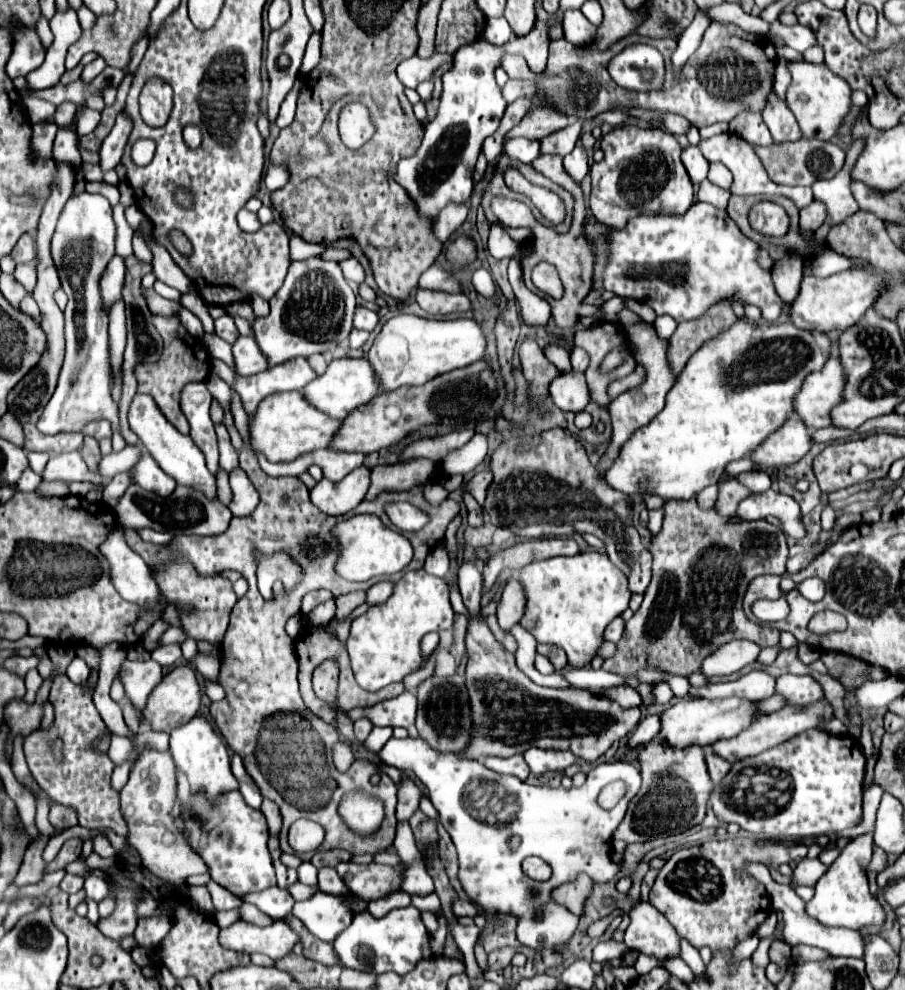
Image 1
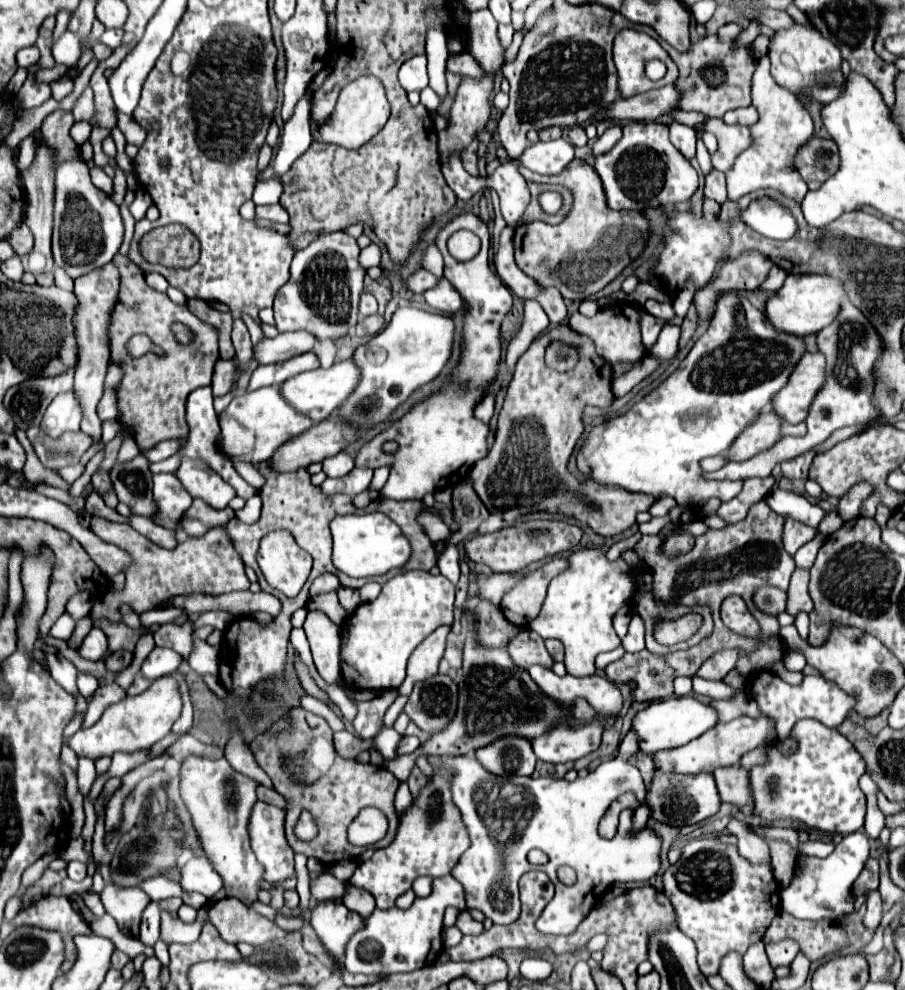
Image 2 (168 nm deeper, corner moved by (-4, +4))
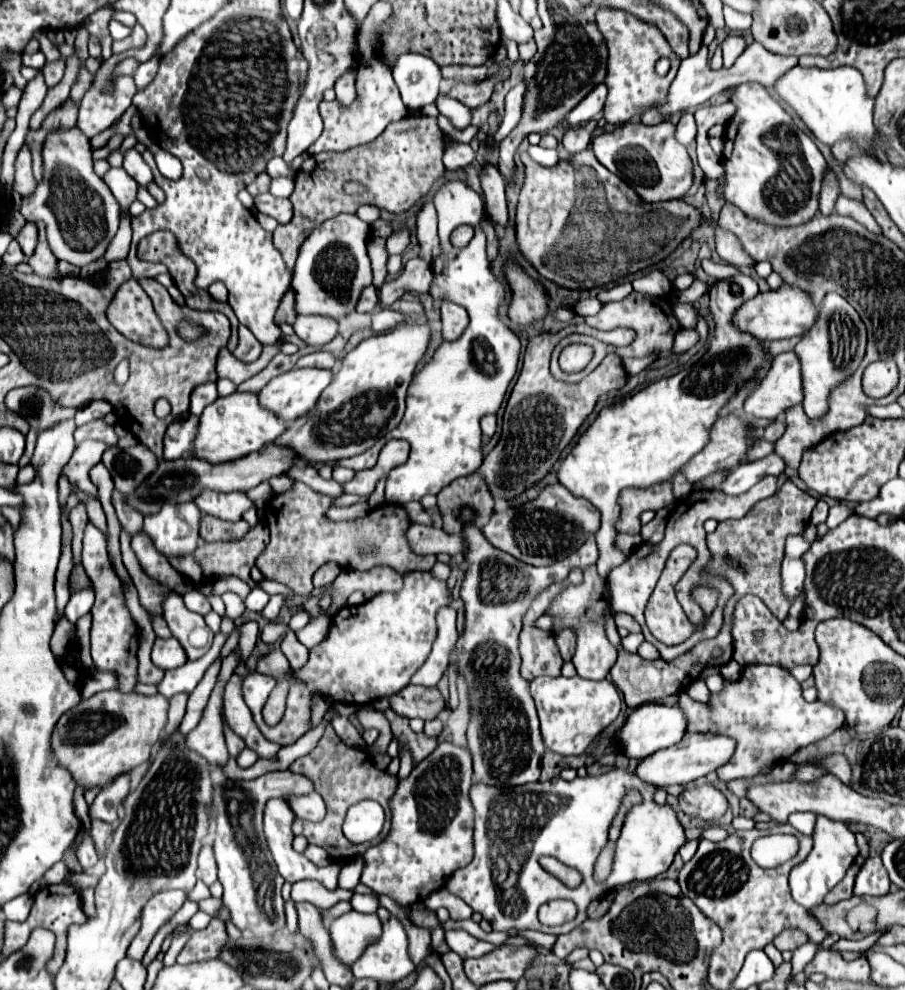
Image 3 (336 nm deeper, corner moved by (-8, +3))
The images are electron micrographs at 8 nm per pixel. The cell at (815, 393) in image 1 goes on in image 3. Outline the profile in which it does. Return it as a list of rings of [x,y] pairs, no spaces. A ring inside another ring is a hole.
[[[788,351],[774,357],[768,375],[746,399],[744,411],[748,417],[764,417],[774,421],[788,409],[802,405],[802,401],[804,389],[800,359],[794,351]]]

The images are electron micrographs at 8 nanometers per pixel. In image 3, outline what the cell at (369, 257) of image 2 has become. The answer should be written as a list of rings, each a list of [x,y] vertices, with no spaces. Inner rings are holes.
[[[406,227],[398,229],[398,231],[386,241],[386,251],[388,251],[388,255],[398,255],[398,253],[402,253],[402,251],[406,249],[406,245],[408,245],[408,237],[410,237],[410,233],[408,233]]]

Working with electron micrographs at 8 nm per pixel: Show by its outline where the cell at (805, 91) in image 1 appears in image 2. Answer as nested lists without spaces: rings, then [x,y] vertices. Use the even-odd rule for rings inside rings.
[[[794,22],[790,28],[784,30],[776,30],[774,36],[770,38],[770,46],[768,46],[768,58],[770,58],[770,74],[772,78],[788,88],[790,92],[800,90],[802,86],[810,86],[816,84],[814,82],[814,74],[818,72],[830,72],[840,68],[840,50],[828,42],[822,32],[814,26],[814,24],[798,24]]]

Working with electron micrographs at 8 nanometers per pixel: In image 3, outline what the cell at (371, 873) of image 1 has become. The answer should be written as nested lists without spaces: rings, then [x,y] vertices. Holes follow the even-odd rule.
[[[448,741],[438,743],[436,751],[432,755],[428,755],[420,765],[416,765],[412,769],[412,773],[408,775],[408,779],[400,781],[396,795],[392,797],[392,805],[390,805],[392,807],[392,829],[390,829],[386,841],[370,847],[364,853],[366,865],[364,865],[360,883],[370,887],[374,893],[382,893],[382,895],[392,897],[406,911],[406,917],[410,919],[412,925],[428,929],[432,933],[432,949],[440,955],[450,951],[444,941],[442,923],[438,921],[436,913],[432,913],[432,911],[414,911],[412,903],[424,901],[430,893],[440,889],[456,869],[466,867],[474,857],[474,845],[472,845],[474,809],[468,799],[470,785],[472,785],[472,757],[470,757],[470,753],[462,747],[448,743]]]

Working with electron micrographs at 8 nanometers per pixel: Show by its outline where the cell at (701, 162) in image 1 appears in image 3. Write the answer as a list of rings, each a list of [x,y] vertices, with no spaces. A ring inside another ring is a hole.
[[[688,111],[680,117],[676,125],[676,141],[688,147],[694,139],[696,139],[696,123],[694,123],[694,115]]]

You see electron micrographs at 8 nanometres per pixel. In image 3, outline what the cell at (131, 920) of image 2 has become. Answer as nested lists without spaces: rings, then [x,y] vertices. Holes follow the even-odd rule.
[[[162,891],[160,895],[154,895],[152,899],[148,899],[148,903],[144,905],[144,911],[140,915],[142,927],[136,933],[136,937],[132,939],[126,957],[140,961],[144,957],[152,937],[156,935],[156,931],[182,907],[184,901],[186,901],[184,891]]]

